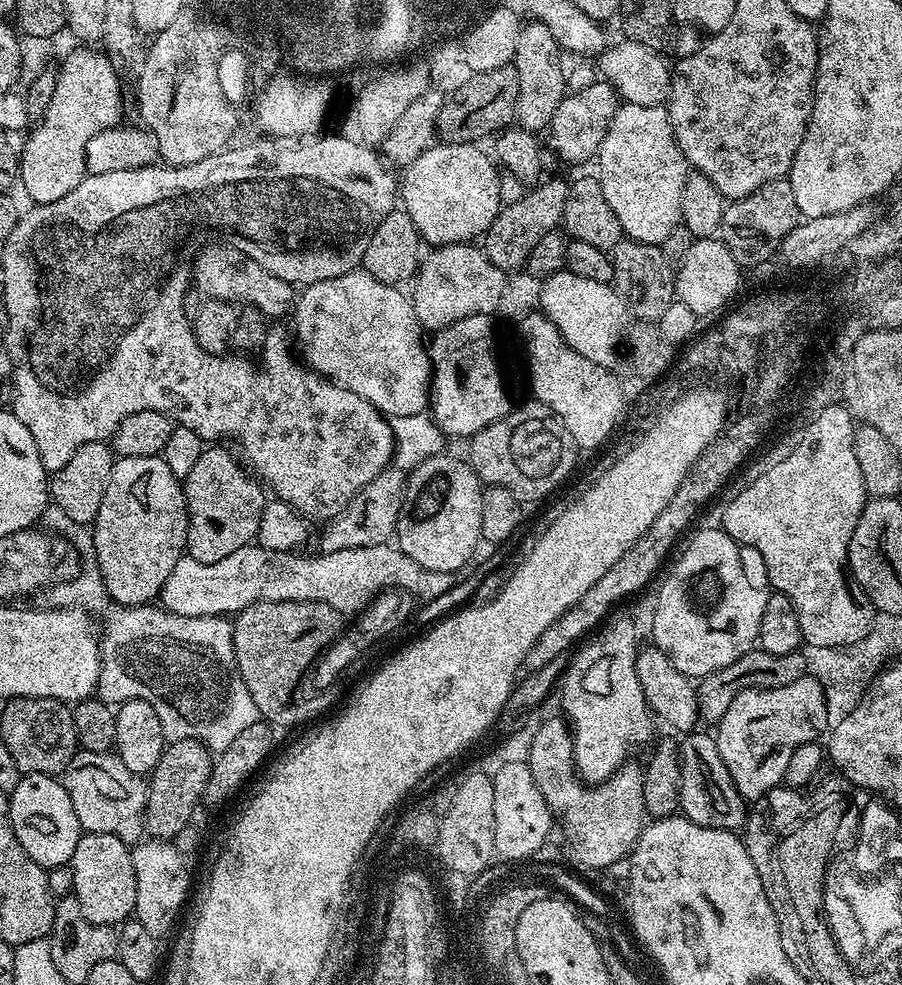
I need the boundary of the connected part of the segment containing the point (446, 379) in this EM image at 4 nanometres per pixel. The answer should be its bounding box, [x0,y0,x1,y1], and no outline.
[430,316,510,438]

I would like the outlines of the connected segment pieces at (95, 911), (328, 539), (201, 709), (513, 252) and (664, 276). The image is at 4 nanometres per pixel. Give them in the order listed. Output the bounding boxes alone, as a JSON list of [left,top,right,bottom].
[[71,832,138,926],[319,466,407,552],[96,606,260,754],[482,180,569,270],[609,238,674,320]]

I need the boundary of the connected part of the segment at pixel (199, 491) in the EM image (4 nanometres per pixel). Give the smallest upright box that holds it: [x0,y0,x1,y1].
[182,446,266,562]

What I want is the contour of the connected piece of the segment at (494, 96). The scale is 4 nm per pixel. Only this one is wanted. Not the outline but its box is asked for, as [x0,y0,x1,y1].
[438,66,518,144]

